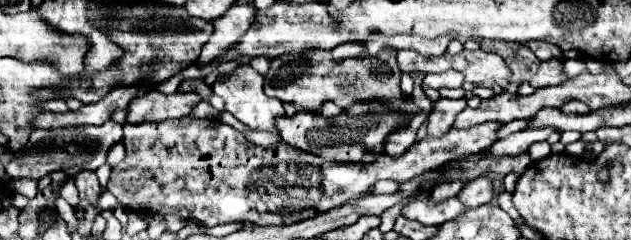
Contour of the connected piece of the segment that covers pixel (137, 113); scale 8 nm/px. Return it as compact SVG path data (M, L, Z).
M149 90L147 94L131 100L127 106L127 122L139 124L139 122L161 122L167 118L181 118L191 114L195 104L201 98L193 92L187 94L161 94L159 90Z

